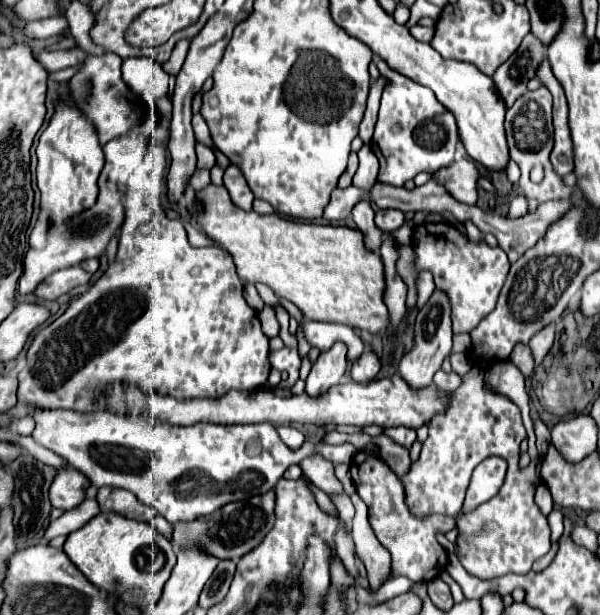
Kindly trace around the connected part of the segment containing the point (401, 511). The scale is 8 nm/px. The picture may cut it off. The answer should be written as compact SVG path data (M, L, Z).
M358 453L350 465L350 473L356 483L356 493L368 505L368 521L378 541L392 553L394 575L406 575L414 583L432 581L434 577L438 577L448 563L448 555L436 541L436 531L446 533L454 529L454 519L446 515L412 517L412 511L408 509L408 505L404 505L404 485L400 477L394 475L380 457Z

